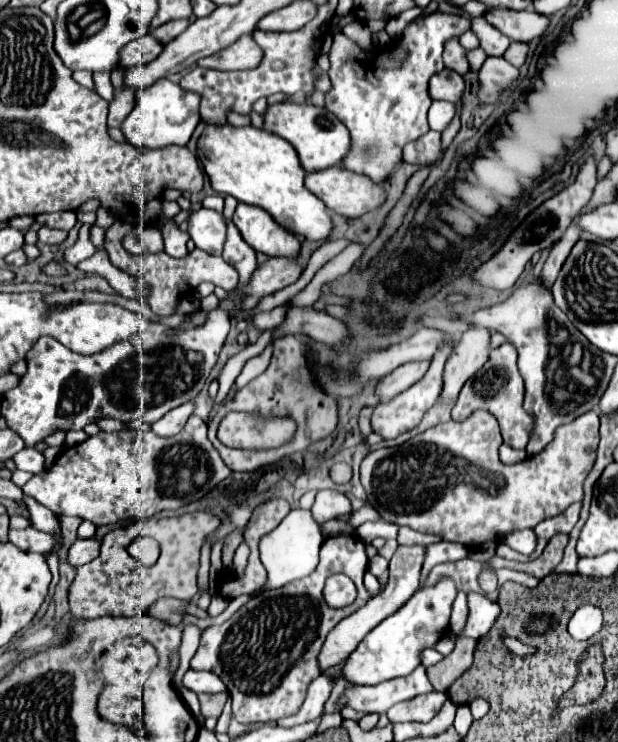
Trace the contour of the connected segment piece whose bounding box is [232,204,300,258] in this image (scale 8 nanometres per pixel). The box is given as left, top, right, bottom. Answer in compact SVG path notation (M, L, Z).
M238 204L232 222L256 252L286 258L298 256L300 252L300 240L290 230L276 224L276 220L258 206Z

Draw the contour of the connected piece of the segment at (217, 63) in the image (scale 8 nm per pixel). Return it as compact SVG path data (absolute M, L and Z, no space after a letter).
M244 34L232 46L224 48L222 52L210 58L200 60L198 64L214 70L250 70L260 64L260 58L262 58L260 46L256 46L252 34Z

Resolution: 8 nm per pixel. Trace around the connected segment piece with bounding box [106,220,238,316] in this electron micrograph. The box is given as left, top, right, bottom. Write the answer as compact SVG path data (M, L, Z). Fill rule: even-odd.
M116 220L108 230L106 230L106 250L110 254L110 262L112 266L116 266L118 270L138 278L138 282L146 288L150 288L150 294L148 294L148 306L150 310L156 314L156 316L172 316L180 304L182 298L186 296L192 296L194 290L202 284L202 282L212 282L214 286L220 286L224 288L226 292L234 290L236 284L238 284L238 272L228 264L224 262L222 256L212 256L212 254L206 254L202 250L194 250L192 254L184 256L184 258L172 258L164 252L158 252L158 254L152 254L152 252L146 252L146 254L140 254L140 256L132 256L130 252L126 252L122 248L122 238L128 234L128 224L122 222L122 220Z

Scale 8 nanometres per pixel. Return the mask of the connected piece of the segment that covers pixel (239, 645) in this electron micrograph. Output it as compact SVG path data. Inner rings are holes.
M332 536L320 550L320 562L318 568L308 576L300 578L284 588L278 588L274 592L264 592L262 596L250 600L246 606L242 606L228 622L222 626L210 626L202 630L200 646L196 650L196 656L190 660L192 670L210 670L222 678L222 682L228 686L228 692L232 696L232 718L242 720L244 724L256 724L256 722L268 722L278 720L280 716L292 716L296 710L300 710L304 702L304 694L308 684L320 674L316 656L324 644L326 634L346 616L356 612L360 606L364 606L370 600L370 592L362 584L362 576L366 572L366 552L364 542L352 542L350 536ZM342 572L352 578L352 582L358 588L358 598L352 606L346 606L344 610L330 610L322 602L322 584L324 580L334 574Z

